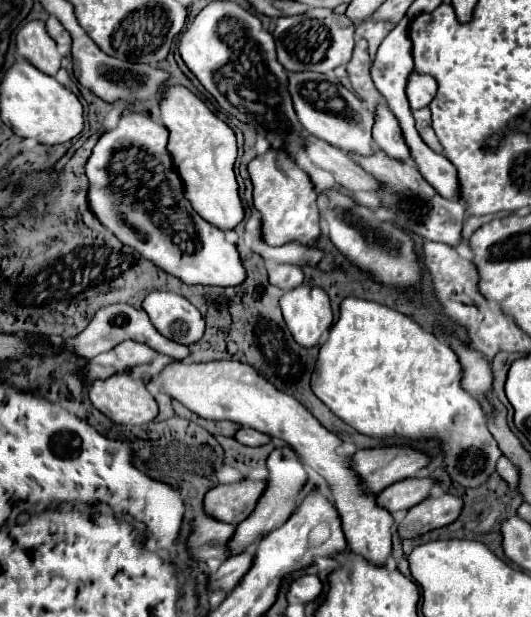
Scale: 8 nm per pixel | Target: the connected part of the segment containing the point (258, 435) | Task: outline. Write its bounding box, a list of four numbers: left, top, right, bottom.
[235,428,271,446]

